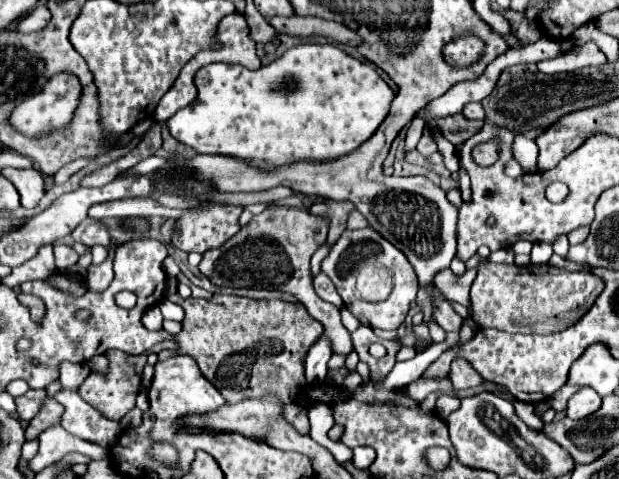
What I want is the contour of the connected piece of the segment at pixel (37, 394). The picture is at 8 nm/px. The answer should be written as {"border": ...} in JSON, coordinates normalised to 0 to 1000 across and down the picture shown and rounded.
{"border":[[[48,812],[42,825],[26,829],[26,846],[29,846],[32,875],[52,879],[61,866],[71,833],[74,833],[74,816],[71,812]]]}

